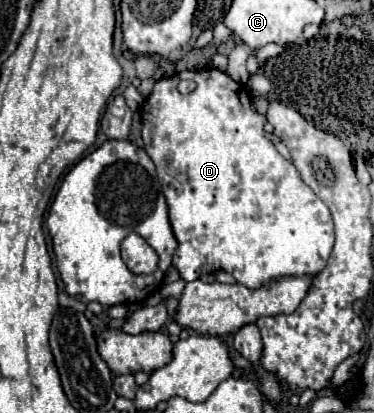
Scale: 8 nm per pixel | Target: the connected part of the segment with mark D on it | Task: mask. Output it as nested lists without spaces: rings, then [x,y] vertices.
[[[206,68],[188,70],[186,78],[196,80],[196,90],[188,96],[178,92],[180,76],[162,78],[154,84],[150,100],[142,106],[144,150],[156,164],[170,208],[170,224],[178,240],[172,264],[186,282],[216,270],[230,272],[246,288],[262,288],[270,280],[284,276],[318,274],[334,246],[334,222],[328,206],[304,184],[290,160],[278,154],[264,134],[266,118],[252,108],[250,94],[228,74]]]

